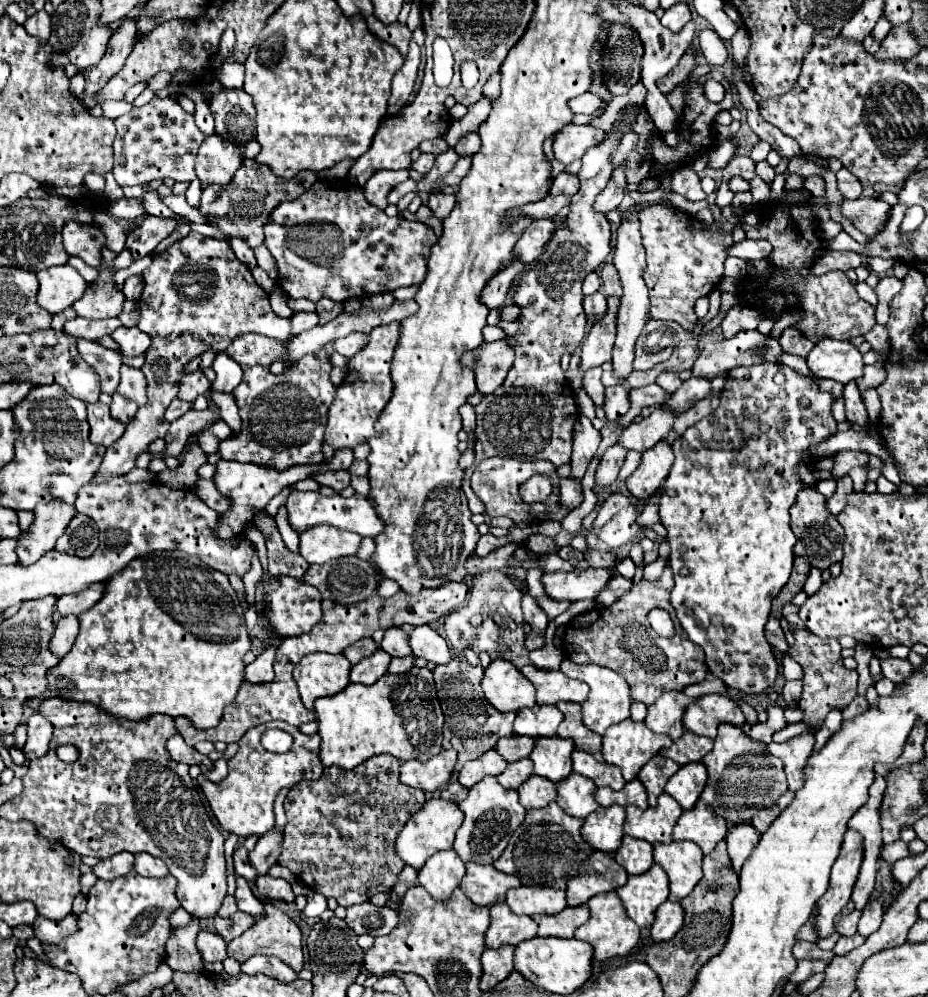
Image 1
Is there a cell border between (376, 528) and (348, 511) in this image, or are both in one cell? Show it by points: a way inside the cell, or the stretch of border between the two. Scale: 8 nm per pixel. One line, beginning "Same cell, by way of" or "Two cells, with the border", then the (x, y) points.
Same cell, by way of (362, 520)

